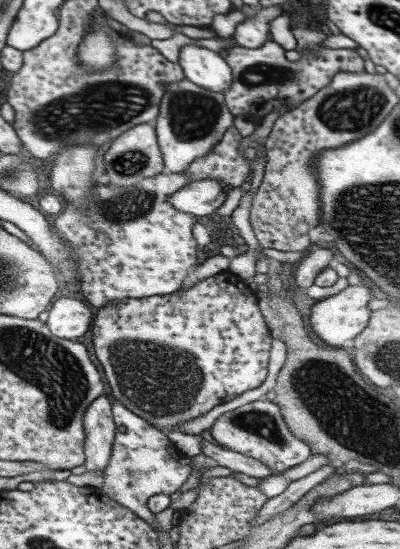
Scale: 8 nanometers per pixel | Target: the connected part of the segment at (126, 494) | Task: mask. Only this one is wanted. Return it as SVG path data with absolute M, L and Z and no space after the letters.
M117 403L112 406L112 410L117 424L116 440L112 460L103 475L101 489L119 505L125 506L125 509L132 510L137 517L148 521L153 529L158 529L153 514L146 506L146 501L152 495L171 495L177 491L185 483L191 470L188 464L190 457L180 452L168 440L165 431L150 426L123 405Z

